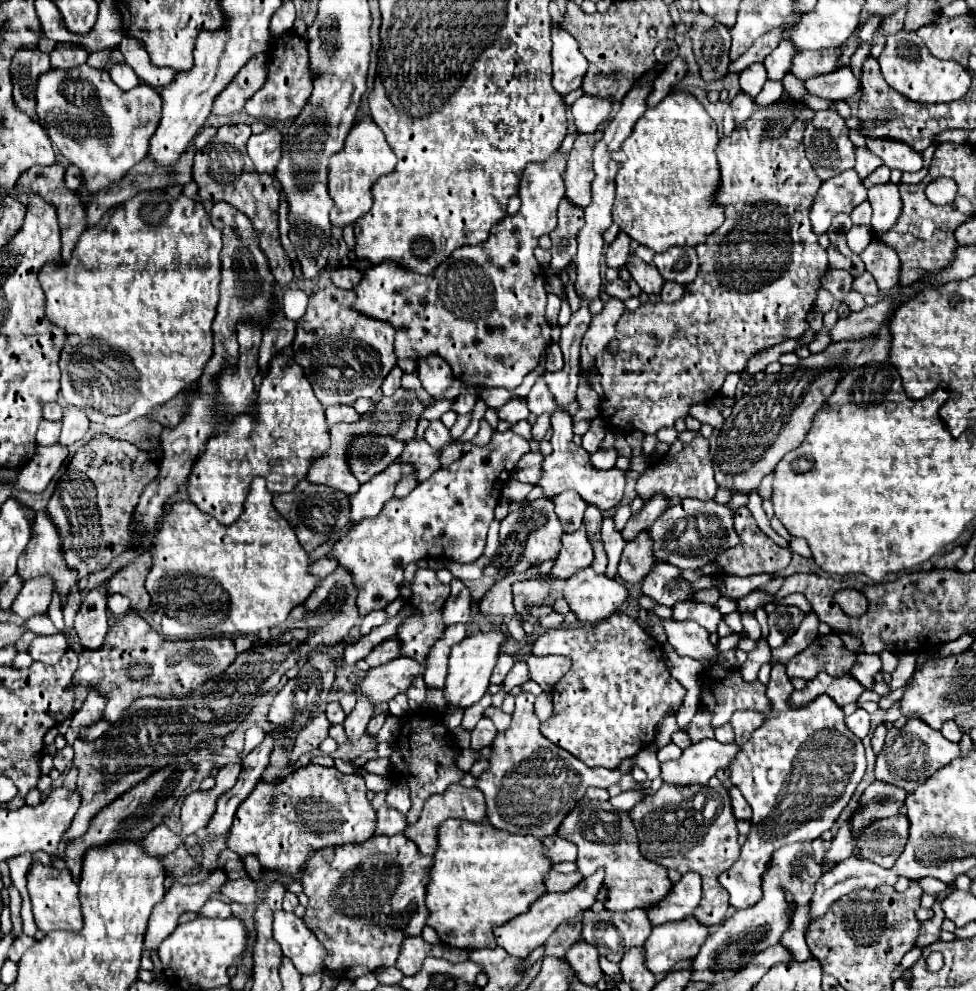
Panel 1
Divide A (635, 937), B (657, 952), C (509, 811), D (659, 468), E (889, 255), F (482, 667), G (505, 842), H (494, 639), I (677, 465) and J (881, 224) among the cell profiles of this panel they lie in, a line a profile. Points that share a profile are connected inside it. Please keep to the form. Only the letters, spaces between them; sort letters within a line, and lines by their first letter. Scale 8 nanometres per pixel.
A
B
C
D I
E
F H
G
J

